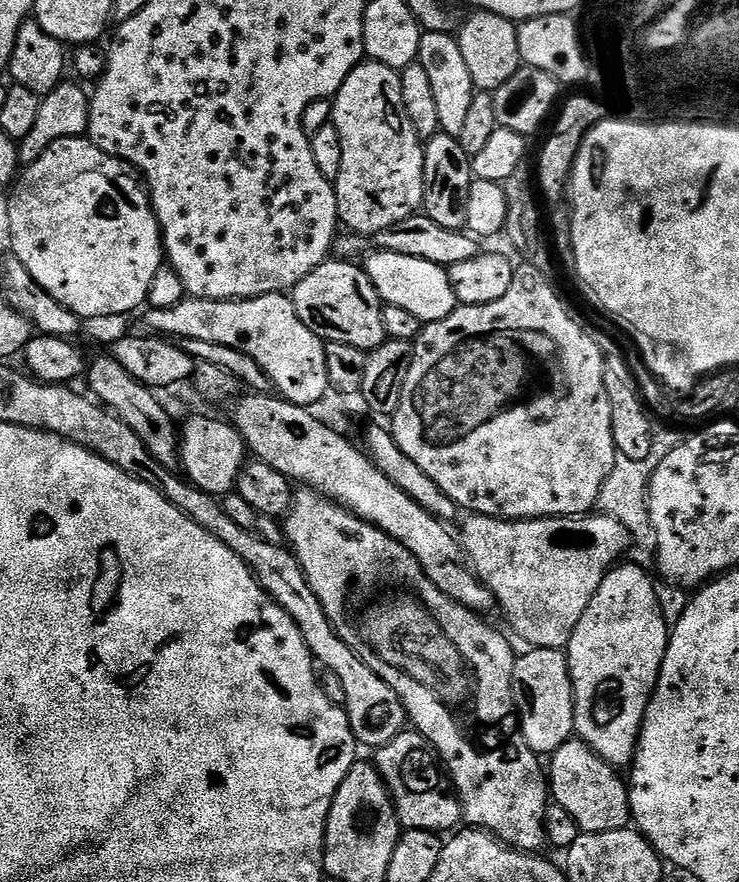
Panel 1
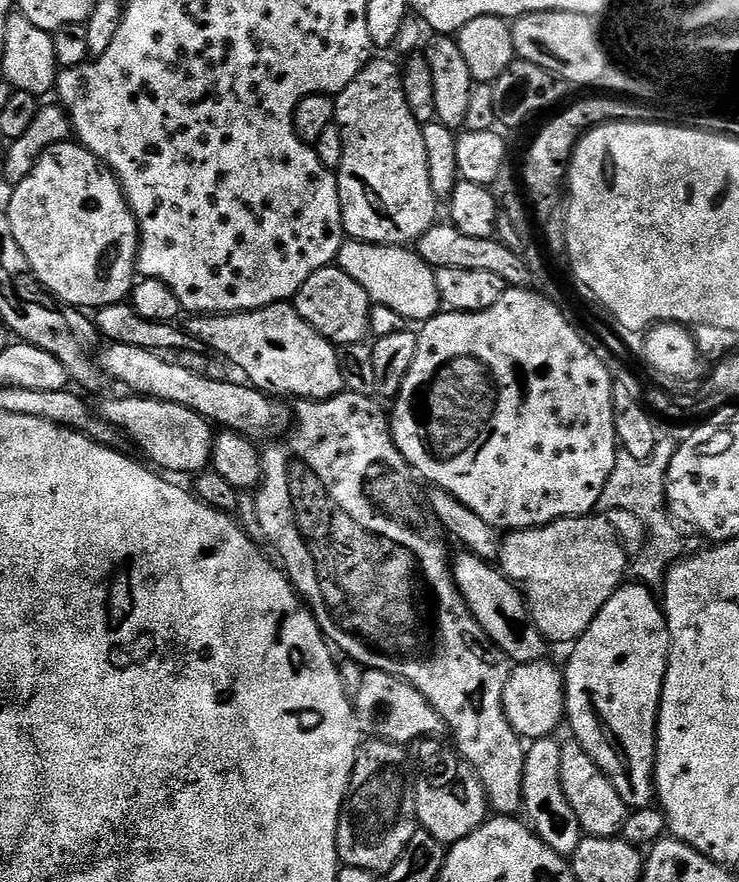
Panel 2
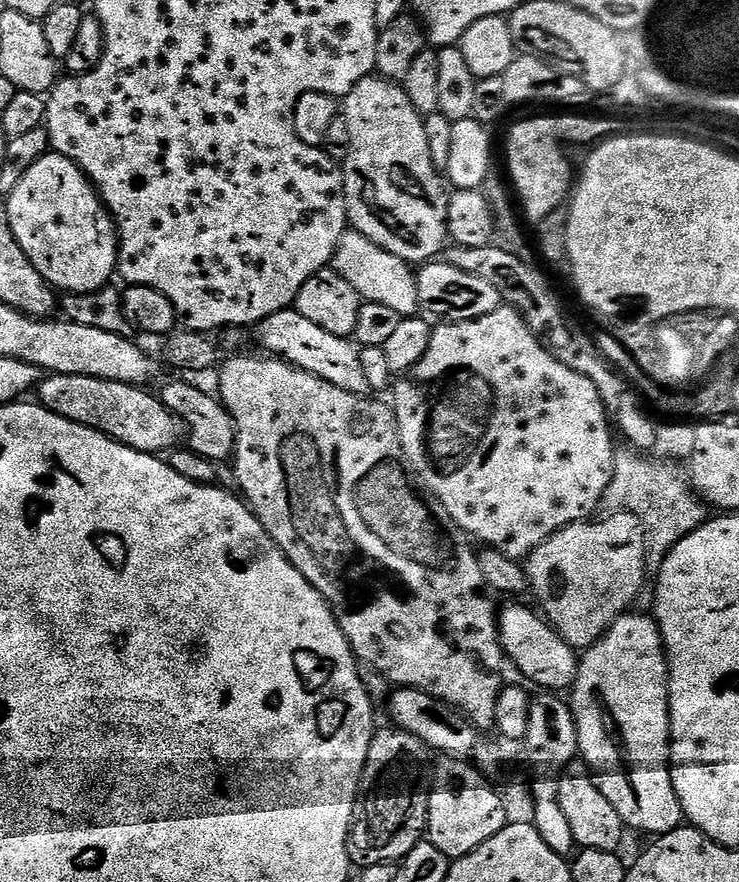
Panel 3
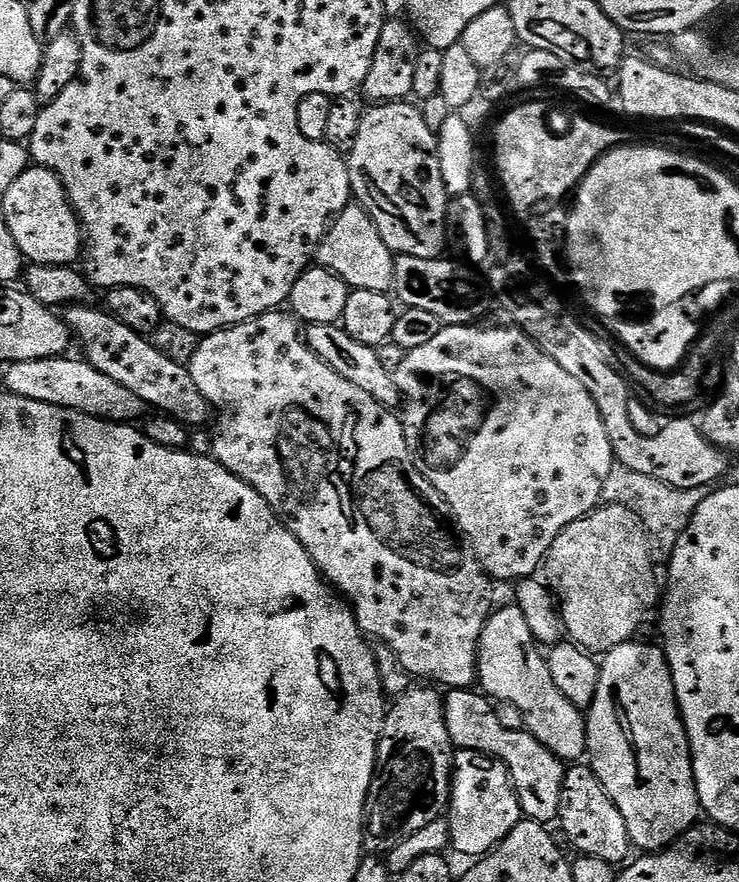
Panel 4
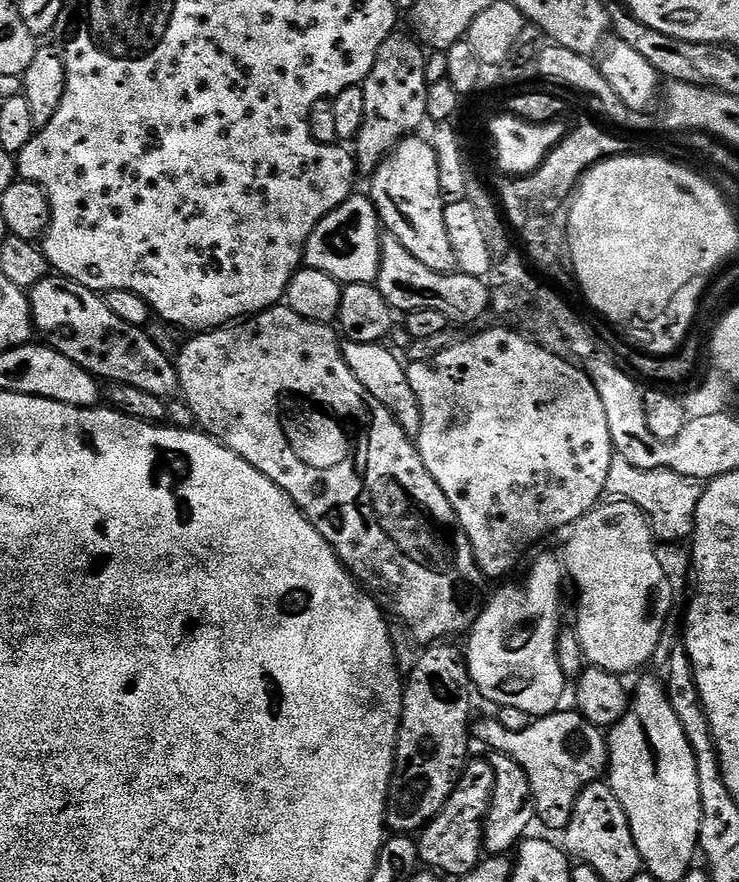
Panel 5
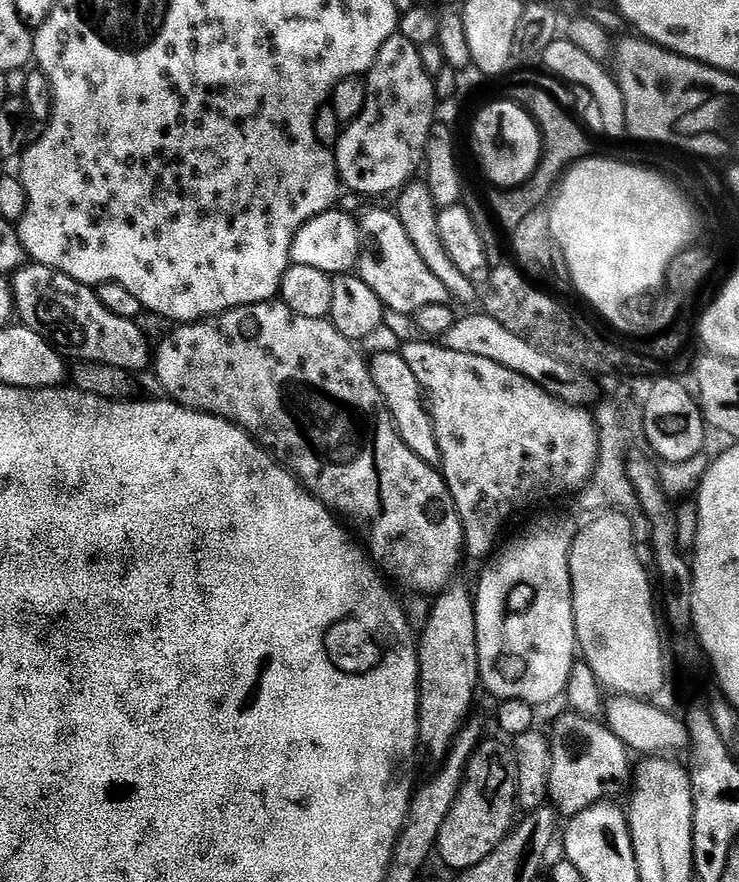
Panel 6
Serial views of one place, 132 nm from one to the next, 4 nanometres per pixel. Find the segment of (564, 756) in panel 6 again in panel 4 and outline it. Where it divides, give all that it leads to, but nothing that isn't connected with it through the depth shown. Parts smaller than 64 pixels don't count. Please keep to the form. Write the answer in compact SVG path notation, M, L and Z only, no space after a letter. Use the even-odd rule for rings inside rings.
M453 688L444 696L444 717L453 749L483 752L485 756L501 760L507 766L512 783L516 785L516 792L520 795L521 813L527 819L537 820L539 824L548 826L551 825L551 820L553 823L559 817L565 761L546 750L546 746L542 746L542 742L538 742L538 738L534 738L526 730L506 730L506 726L498 722L493 701L472 688Z

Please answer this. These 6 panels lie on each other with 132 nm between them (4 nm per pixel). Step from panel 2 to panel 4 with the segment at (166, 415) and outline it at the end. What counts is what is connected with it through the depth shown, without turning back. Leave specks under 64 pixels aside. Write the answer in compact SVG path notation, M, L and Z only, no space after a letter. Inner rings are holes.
M63 355L45 360L8 364L3 387L13 392L15 396L30 398L34 402L46 402L50 406L78 410L99 420L111 420L113 424L136 422L136 419L146 412L142 398L126 390L122 382L114 382L114 378L102 374L102 370L94 370L94 366L90 366L83 358L68 359L67 355Z

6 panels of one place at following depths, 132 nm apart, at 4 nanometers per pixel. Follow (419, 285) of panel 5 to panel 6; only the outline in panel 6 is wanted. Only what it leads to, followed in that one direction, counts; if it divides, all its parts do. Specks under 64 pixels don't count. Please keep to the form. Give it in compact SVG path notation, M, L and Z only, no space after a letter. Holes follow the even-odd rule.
M372 208L358 220L360 226L360 258L358 275L378 294L385 309L392 312L408 312L414 314L422 310L422 306L449 303L450 297L446 286L430 274L426 262L422 262L418 250L414 250L414 242L410 242L410 234L406 234L406 226L402 226L400 217L395 211L384 208Z

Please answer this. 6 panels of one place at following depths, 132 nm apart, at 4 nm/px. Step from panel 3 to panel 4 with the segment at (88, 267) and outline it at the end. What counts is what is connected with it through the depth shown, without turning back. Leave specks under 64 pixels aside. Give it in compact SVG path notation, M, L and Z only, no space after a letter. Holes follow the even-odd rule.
M30 166L10 185L10 190L2 194L2 210L6 214L6 226L10 226L10 234L24 256L25 261L46 266L72 266L77 263L80 251L86 248L86 232L82 221L76 215L76 209L68 200L68 191L59 177L55 176L49 168Z

